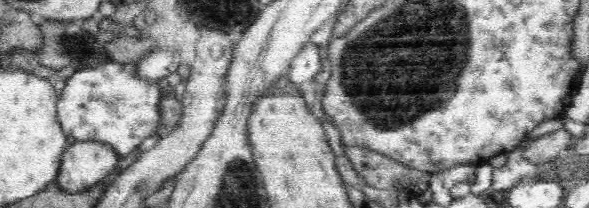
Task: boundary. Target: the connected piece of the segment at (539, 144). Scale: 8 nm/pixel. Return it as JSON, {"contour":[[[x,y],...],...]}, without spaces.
{"contour":[[[562,128],[530,142],[525,147],[523,156],[537,166],[547,165],[555,161],[561,151],[567,150],[573,141],[573,135]]]}

